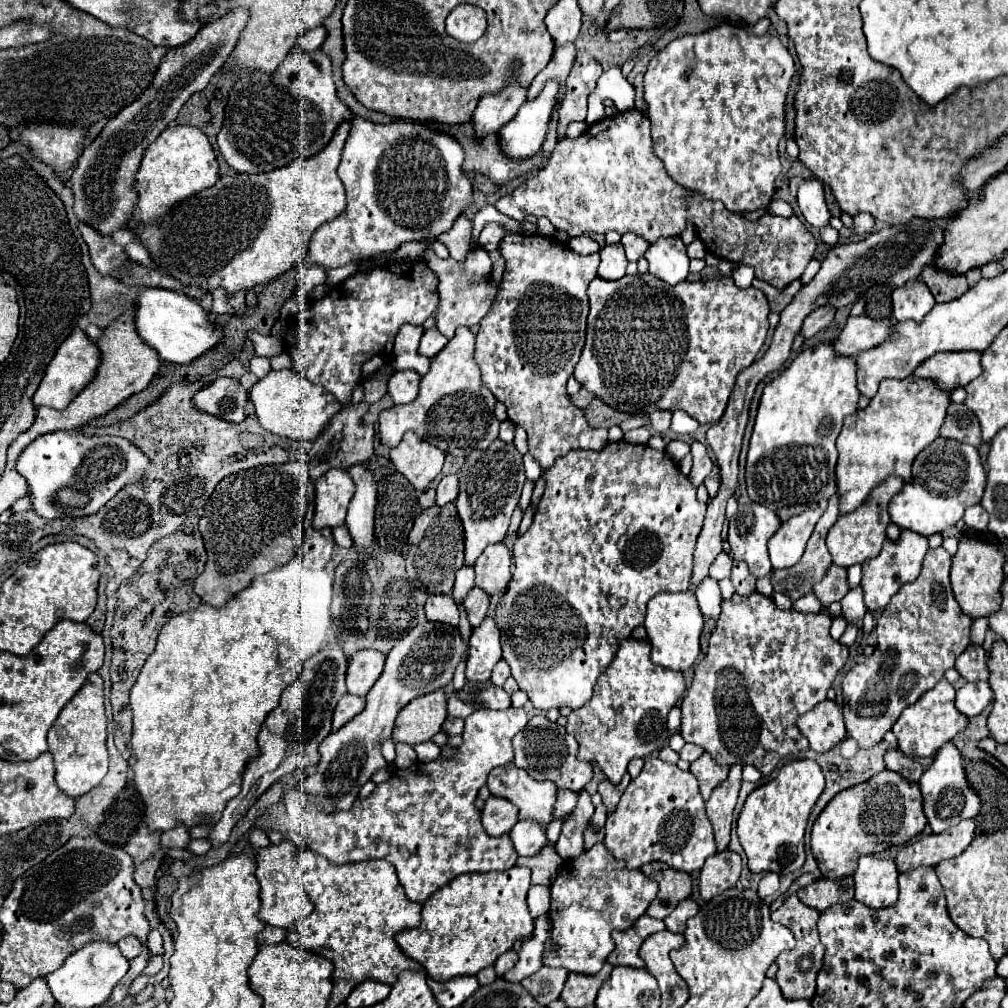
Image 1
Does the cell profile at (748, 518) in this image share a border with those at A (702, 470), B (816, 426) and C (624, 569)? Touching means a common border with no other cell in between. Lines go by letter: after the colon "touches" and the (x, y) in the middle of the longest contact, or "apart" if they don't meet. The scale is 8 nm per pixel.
A: apart
B: touches (763, 505)
C: apart

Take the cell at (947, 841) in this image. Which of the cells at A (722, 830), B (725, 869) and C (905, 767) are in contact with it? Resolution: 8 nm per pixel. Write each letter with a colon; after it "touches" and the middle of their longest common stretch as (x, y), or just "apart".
A: apart
B: apart
C: apart

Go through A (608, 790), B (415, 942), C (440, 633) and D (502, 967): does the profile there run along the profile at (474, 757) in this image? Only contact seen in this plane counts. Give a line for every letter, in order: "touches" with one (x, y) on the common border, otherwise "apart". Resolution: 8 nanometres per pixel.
A: apart
B: touches (465, 873)
C: touches (320, 805)
D: apart

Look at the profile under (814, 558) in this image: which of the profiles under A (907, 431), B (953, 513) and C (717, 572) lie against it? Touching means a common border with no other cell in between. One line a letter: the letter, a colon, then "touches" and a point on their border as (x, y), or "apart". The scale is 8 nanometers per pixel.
A: touches (838, 504)
B: apart
C: apart

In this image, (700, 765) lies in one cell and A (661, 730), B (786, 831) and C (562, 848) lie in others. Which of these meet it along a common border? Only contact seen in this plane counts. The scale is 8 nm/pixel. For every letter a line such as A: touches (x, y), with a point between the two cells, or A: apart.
A: apart
B: apart
C: apart

